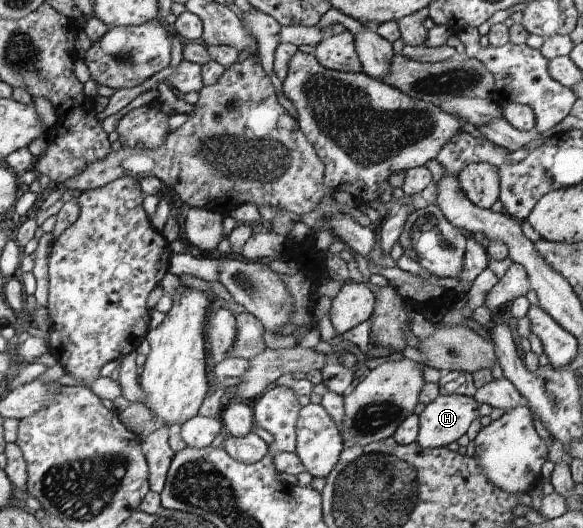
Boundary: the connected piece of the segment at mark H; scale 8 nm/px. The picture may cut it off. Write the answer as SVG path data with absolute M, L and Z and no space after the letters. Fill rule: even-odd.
M462 394L436 396L419 416L415 442L423 448L446 447L467 432L471 422L479 417L480 404L474 397Z

